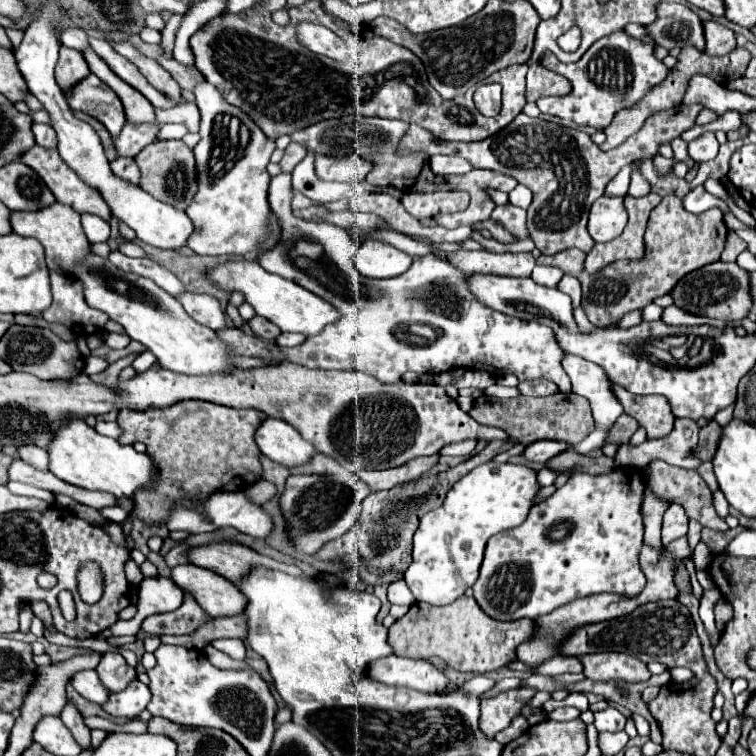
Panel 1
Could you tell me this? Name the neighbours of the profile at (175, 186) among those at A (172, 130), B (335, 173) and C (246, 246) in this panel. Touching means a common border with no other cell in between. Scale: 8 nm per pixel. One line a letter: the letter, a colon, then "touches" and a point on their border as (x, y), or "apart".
A: touches (169, 138)
B: apart
C: touches (195, 179)

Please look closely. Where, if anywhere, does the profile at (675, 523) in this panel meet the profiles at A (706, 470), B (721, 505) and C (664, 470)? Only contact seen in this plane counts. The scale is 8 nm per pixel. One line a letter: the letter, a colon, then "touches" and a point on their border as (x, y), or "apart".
A: apart
B: apart
C: touches (682, 509)

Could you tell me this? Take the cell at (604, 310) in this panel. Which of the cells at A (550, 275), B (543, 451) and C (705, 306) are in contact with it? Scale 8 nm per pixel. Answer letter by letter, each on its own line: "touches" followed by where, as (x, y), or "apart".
A: touches (552, 265)
B: apart
C: touches (691, 271)

